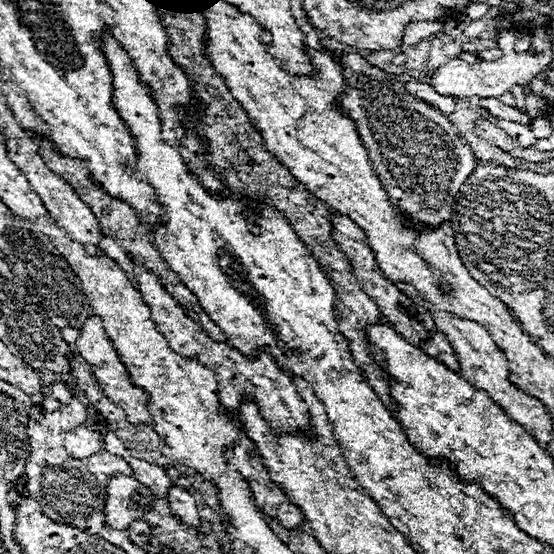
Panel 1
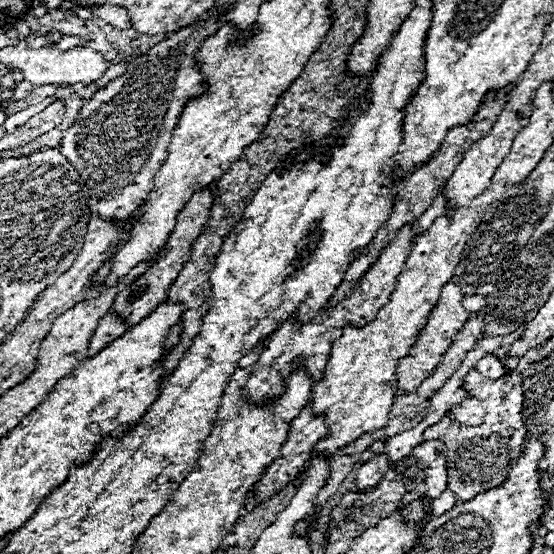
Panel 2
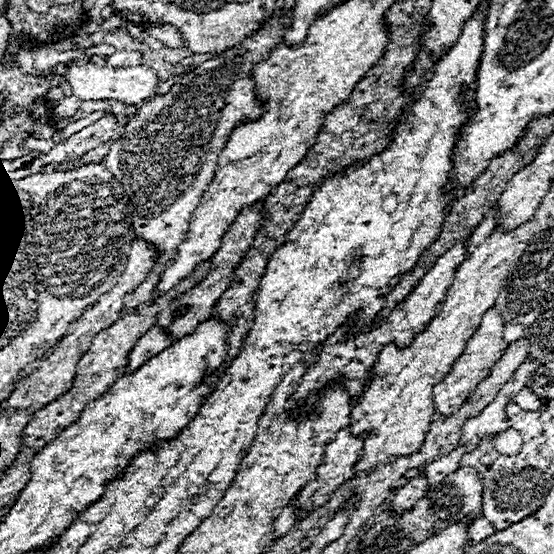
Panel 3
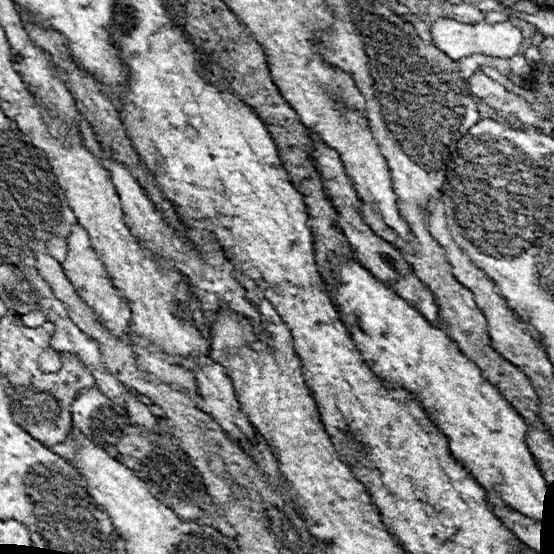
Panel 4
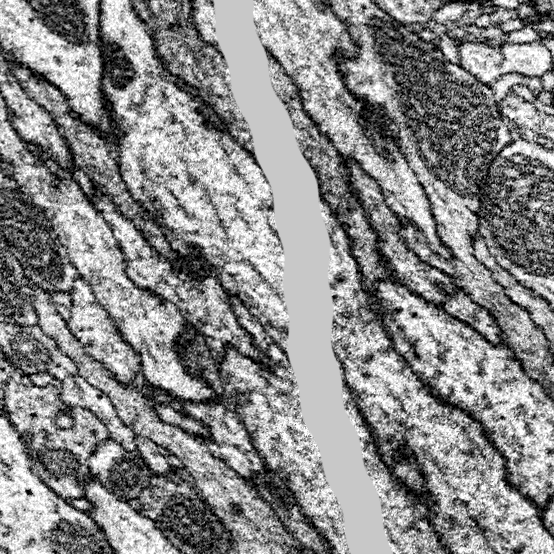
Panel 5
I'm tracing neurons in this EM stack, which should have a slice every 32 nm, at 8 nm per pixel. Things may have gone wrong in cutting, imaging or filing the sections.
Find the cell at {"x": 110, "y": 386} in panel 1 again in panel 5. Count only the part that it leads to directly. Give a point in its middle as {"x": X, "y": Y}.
{"x": 90, "y": 324}

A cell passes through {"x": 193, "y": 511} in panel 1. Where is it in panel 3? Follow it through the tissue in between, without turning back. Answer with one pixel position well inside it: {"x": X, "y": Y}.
{"x": 414, "y": 490}

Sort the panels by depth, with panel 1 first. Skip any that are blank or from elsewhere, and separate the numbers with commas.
1, 2, 3, 4, 5

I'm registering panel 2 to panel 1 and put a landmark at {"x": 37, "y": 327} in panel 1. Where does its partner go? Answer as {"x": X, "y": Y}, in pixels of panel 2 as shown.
{"x": 507, "y": 294}

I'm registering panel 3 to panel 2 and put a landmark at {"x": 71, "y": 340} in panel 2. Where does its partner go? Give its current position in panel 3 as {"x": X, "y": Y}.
{"x": 111, "y": 357}

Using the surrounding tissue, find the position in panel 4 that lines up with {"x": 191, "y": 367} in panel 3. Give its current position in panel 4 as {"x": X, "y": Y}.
{"x": 373, "y": 315}

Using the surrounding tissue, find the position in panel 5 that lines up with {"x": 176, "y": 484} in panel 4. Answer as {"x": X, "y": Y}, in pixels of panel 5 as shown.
{"x": 198, "y": 533}

